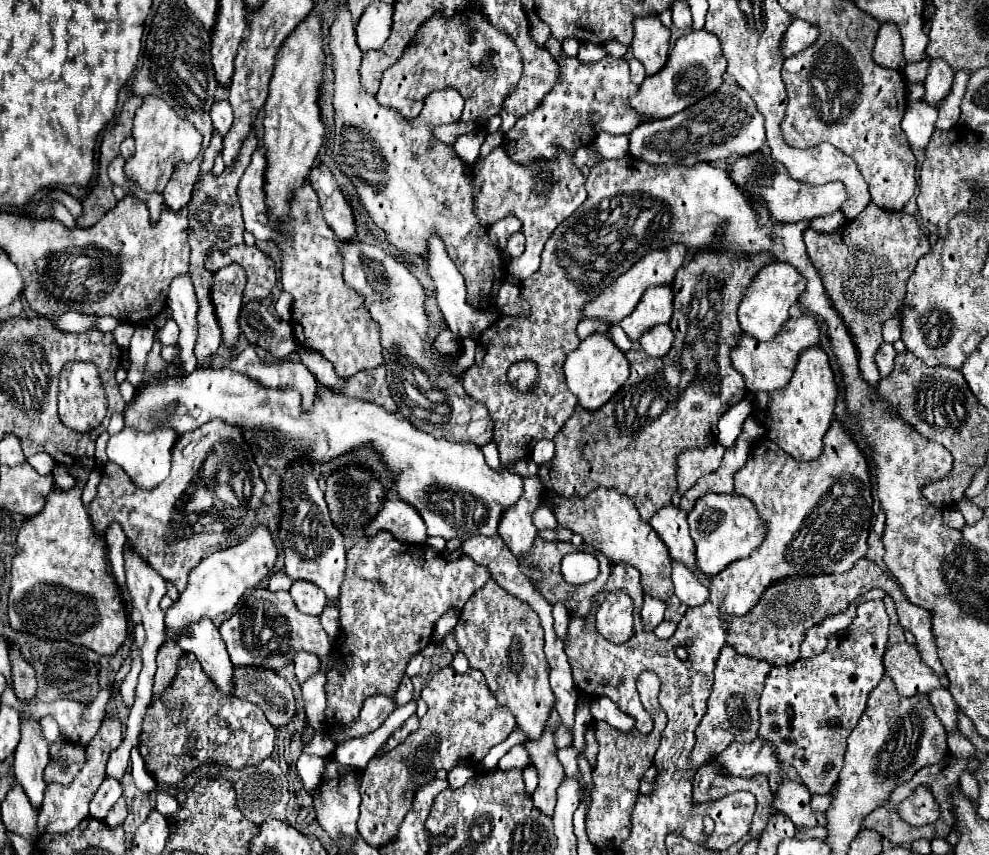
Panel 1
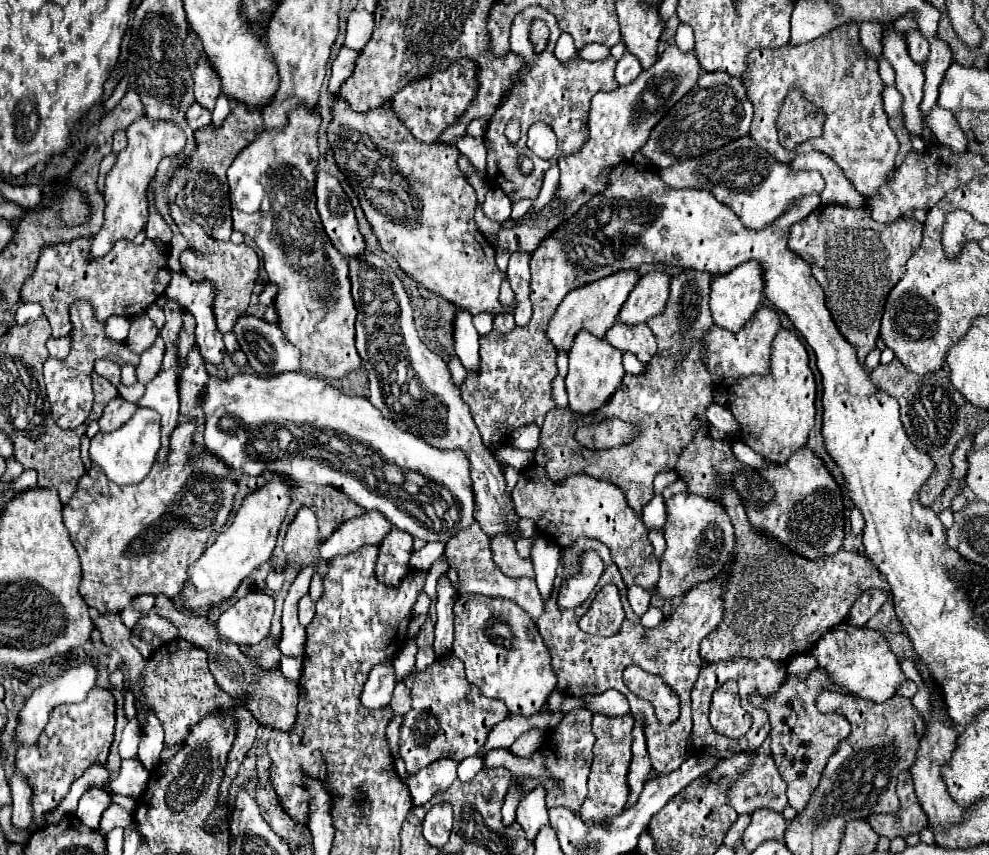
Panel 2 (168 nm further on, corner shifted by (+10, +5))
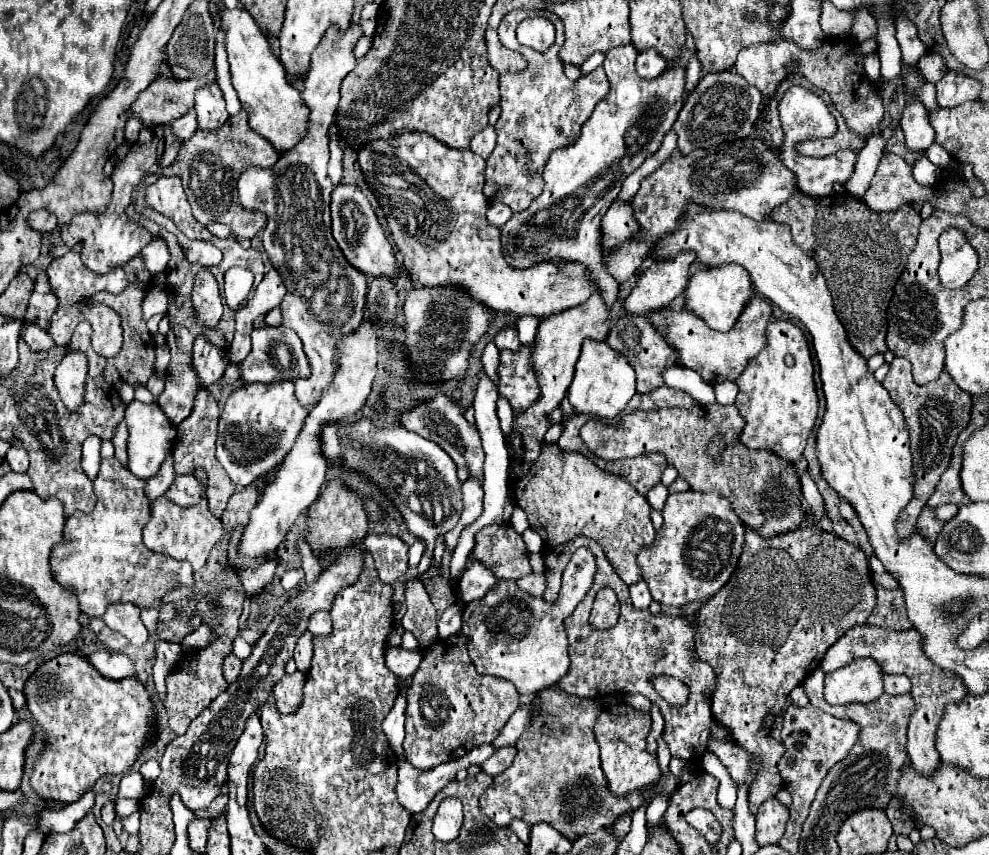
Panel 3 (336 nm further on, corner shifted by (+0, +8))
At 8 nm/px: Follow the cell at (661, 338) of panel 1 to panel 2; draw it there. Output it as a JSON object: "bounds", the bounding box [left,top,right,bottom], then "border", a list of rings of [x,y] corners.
{"bounds":[605,322,657,364],"border":[[[615,322],[613,328],[605,334],[605,340],[621,352],[623,350],[633,352],[643,364],[647,364],[657,352],[655,336],[653,336],[653,332],[649,330],[647,324],[625,326],[621,322]]]}

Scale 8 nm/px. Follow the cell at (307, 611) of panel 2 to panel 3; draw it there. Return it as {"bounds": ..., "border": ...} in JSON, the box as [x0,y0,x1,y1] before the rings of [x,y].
{"bounds":[309,611,331,637],"border":[[[327,611],[315,613],[315,617],[311,617],[309,621],[309,631],[313,633],[313,637],[327,637],[331,633],[331,617]]]}

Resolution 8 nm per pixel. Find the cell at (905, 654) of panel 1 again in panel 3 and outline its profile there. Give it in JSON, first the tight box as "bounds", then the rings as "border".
{"bounds":[823,661,883,705],"border":[[[873,661],[851,665],[825,675],[823,697],[829,705],[869,703],[883,693],[883,671]]]}

